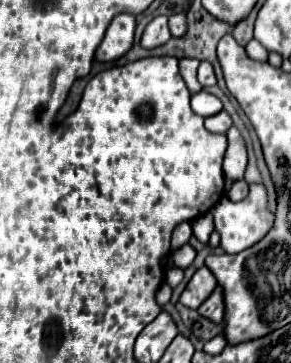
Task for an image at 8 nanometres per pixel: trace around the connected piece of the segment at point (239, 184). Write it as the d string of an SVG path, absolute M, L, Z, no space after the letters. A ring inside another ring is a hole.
M241 179L241 181L235 181L235 183L227 189L225 197L227 197L229 201L241 201L241 199L247 197L247 193L249 193L249 185Z

